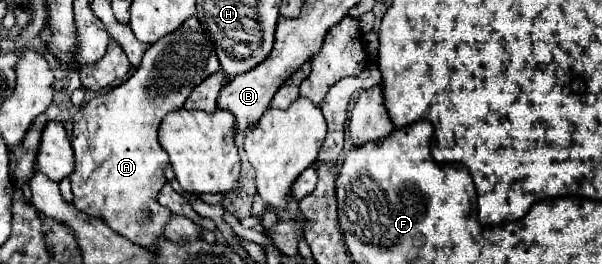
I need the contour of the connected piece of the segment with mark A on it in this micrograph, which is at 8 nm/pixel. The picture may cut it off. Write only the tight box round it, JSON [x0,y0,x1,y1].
[69,16,221,248]

